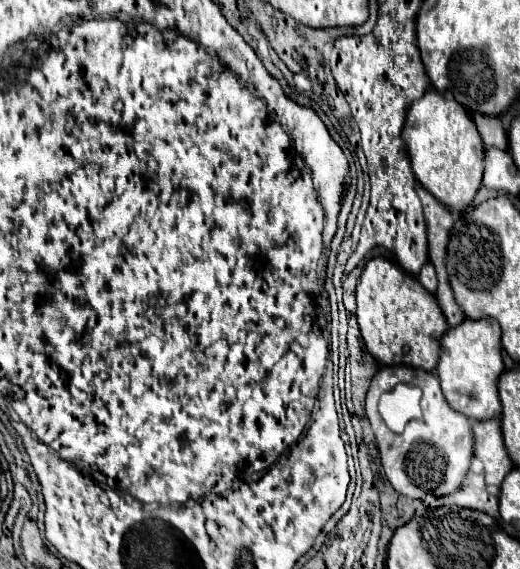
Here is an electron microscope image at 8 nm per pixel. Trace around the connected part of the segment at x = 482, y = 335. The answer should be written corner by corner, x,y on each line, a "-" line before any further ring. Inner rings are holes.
463,320
459,326
449,328
441,338
441,354
437,364
441,390
449,406
467,418
489,420
501,416
501,400
497,392
501,372
501,326
497,320

